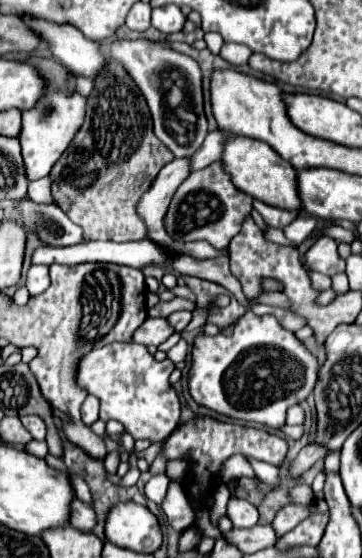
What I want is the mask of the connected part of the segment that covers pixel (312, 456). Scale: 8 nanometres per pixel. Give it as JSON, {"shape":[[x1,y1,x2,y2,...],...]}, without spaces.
{"shape":[[317,442,307,444,307,446,299,452,299,456,291,462,289,474,291,474,291,476,301,476,301,474,303,474,307,468,311,468,317,460,325,458,325,454,327,454,327,446,317,444]]}

